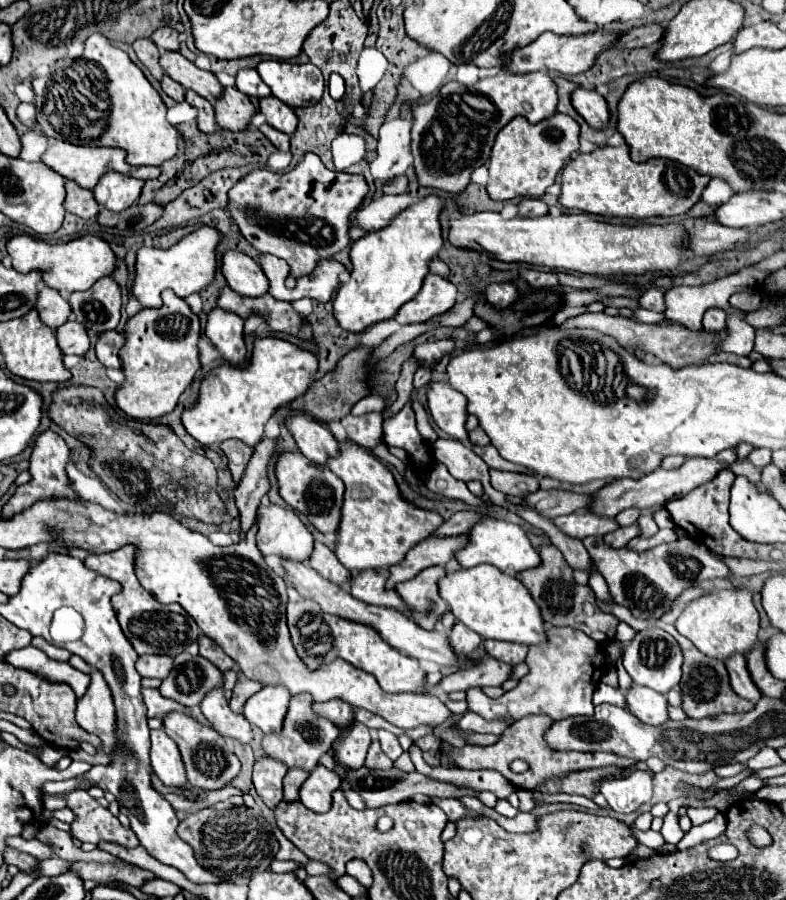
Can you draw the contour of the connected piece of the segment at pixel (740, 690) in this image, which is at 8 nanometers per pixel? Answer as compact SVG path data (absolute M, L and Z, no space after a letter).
M740 653L730 655L728 661L724 661L724 663L726 663L728 675L730 675L730 685L732 685L732 689L734 689L740 697L744 697L744 699L756 703L756 701L762 697L762 693L756 689L756 685L752 683L752 679L750 679L750 675L748 675L748 667L746 667L744 655L740 655Z

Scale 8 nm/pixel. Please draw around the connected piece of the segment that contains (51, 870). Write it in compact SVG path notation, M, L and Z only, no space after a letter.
M50 857L50 859L46 859L46 861L40 861L38 863L38 875L62 875L62 873L66 873L68 869L70 869L70 861L62 861L62 859L58 859L58 857Z

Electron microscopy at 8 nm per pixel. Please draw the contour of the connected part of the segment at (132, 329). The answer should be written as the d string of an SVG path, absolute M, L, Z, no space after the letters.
M172 291L162 293L164 305L160 309L142 309L134 317L128 319L124 325L124 347L120 349L122 359L122 373L124 383L114 393L116 405L128 415L128 417L144 417L144 419L158 419L170 411L174 411L178 397L184 393L184 389L192 383L196 371L200 369L198 361L198 339L200 339L200 321L190 311L184 299L176 297Z

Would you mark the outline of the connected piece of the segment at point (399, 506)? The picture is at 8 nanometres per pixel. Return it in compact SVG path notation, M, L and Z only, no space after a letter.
M344 439L338 441L340 453L328 459L328 469L334 471L346 485L340 513L340 527L334 555L350 571L392 567L404 559L410 547L430 537L442 525L442 517L432 511L418 509L400 497L396 481L388 467L368 449Z

